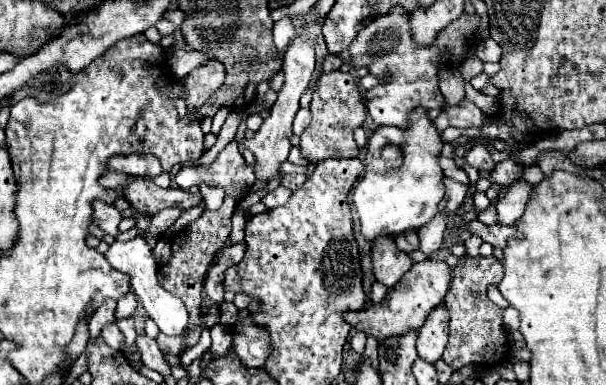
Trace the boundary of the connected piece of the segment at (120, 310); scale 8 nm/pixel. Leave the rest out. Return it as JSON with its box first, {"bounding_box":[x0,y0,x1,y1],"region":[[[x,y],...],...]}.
{"bounding_box":[115,293,137,319],"region":[[[127,293],[127,297],[119,299],[117,301],[117,309],[115,309],[115,319],[127,319],[127,317],[133,317],[135,315],[135,309],[137,309],[137,297],[133,293]]]}

